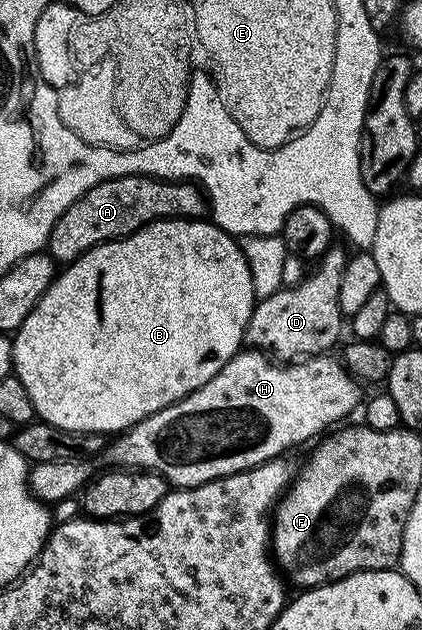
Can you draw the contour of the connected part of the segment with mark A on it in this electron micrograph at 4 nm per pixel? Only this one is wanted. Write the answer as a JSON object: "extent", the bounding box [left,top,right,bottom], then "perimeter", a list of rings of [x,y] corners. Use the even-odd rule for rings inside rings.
{"extent":[46,175,208,263],"perimeter":[[[142,175],[114,177],[85,191],[81,199],[77,199],[63,212],[49,235],[46,252],[56,262],[70,263],[95,245],[103,241],[115,241],[118,237],[128,237],[150,221],[166,221],[172,217],[199,219],[208,209],[204,190],[198,184],[189,181],[161,181]]]}

